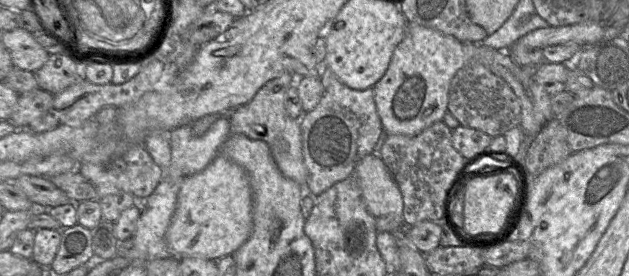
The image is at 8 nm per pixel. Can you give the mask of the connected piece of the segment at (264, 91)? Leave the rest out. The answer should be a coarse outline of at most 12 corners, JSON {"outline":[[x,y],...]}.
{"outline":[[292,73],[271,79],[228,118],[264,141],[279,171],[306,189],[300,120],[284,105]]}

